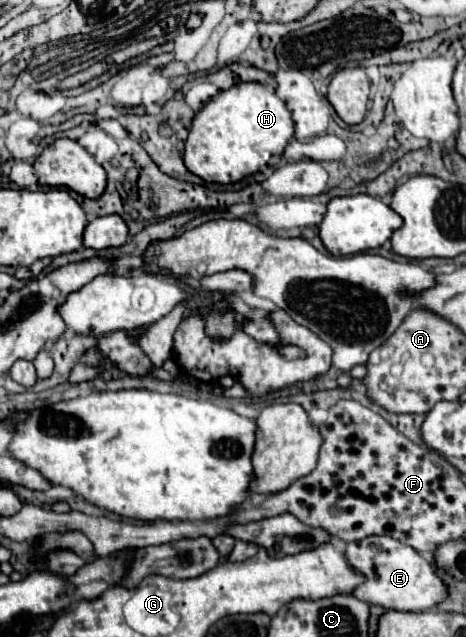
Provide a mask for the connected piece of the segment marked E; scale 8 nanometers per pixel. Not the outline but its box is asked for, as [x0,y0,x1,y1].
[345,535,449,611]

